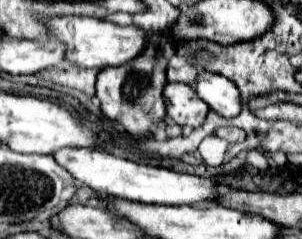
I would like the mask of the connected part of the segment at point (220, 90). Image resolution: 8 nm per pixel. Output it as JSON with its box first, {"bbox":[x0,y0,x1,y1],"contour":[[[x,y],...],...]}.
{"bbox":[194,71,240,117],"contour":[[[202,71],[200,77],[196,79],[194,85],[198,97],[216,113],[224,115],[224,117],[234,117],[240,111],[240,91],[238,87],[218,75],[218,73],[210,73],[210,71]]]}

